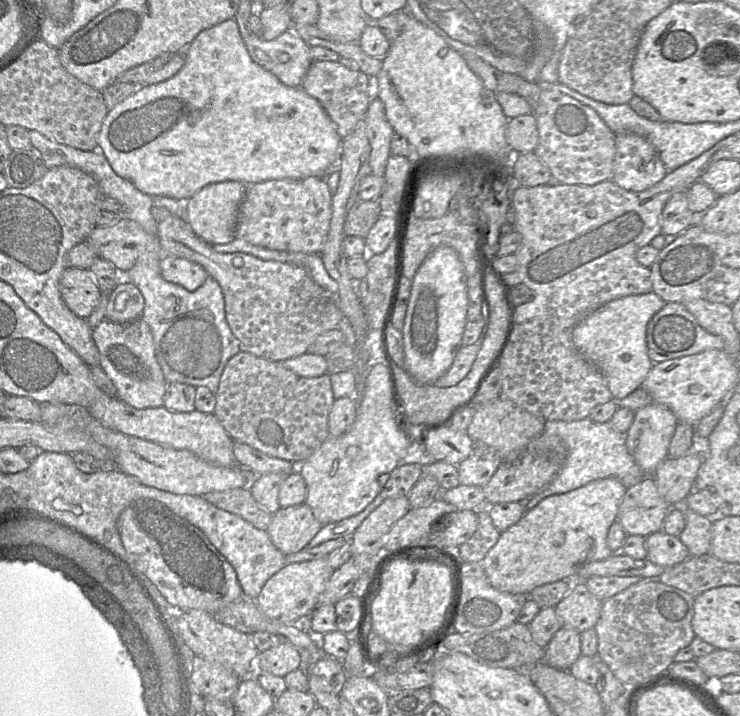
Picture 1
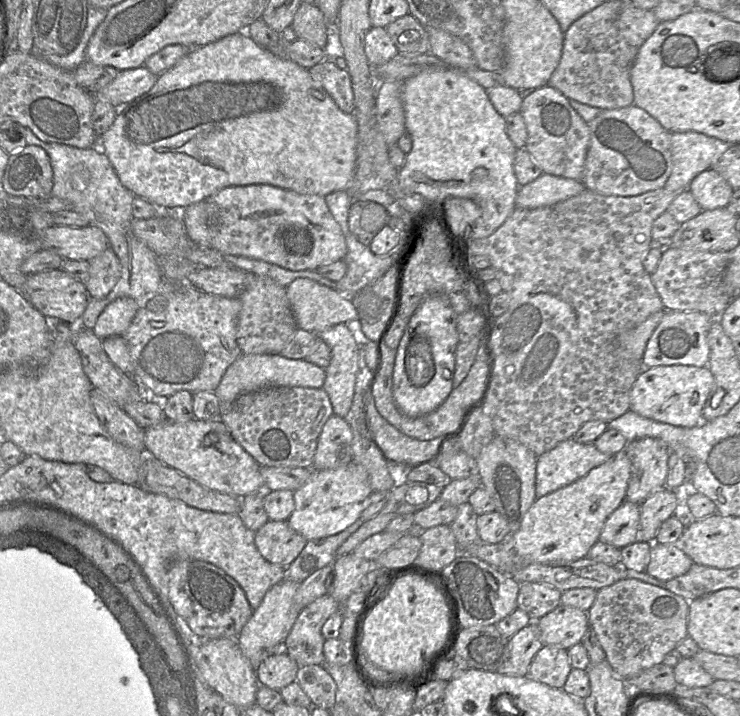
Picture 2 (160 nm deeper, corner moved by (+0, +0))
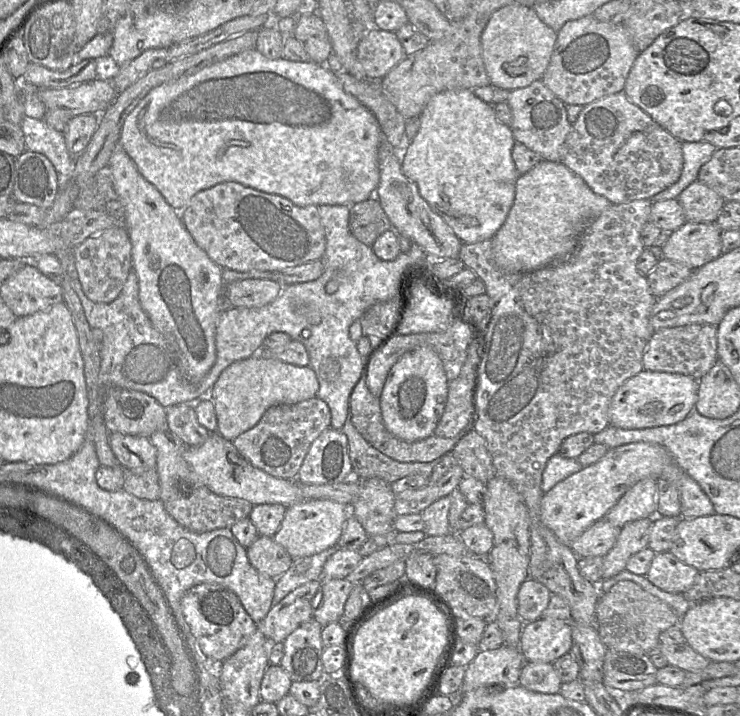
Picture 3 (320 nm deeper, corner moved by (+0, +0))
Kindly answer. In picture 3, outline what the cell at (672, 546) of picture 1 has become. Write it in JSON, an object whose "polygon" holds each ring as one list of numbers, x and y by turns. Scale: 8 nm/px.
{"polygon":[[666,551,656,553,646,578,665,592,683,594,694,584,699,573,697,569]]}

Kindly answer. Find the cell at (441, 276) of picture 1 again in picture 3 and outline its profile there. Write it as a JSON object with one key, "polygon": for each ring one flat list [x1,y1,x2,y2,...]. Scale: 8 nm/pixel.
{"polygon":[[424,346,403,354,390,369,380,396,386,429,408,442,432,436,444,411,448,383,442,360,431,347]]}

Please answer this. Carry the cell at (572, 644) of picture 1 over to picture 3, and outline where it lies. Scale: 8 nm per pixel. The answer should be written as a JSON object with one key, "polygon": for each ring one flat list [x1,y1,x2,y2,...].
{"polygon":[[525,662,520,672,519,685,533,692,556,694,562,682,553,663]]}

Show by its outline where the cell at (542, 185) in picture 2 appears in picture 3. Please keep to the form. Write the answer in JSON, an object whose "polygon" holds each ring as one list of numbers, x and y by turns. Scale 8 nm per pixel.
{"polygon":[[543,160,516,181,513,206,502,227,492,238,492,258,503,272,532,272,568,258,575,250,578,238,587,226,612,203,592,191,587,183,561,162]]}

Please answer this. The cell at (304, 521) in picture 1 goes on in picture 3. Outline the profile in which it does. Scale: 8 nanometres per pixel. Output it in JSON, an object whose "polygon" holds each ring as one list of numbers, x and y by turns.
{"polygon":[[258,535,248,547,247,556,259,572,277,579,292,565,293,558,273,537]]}

